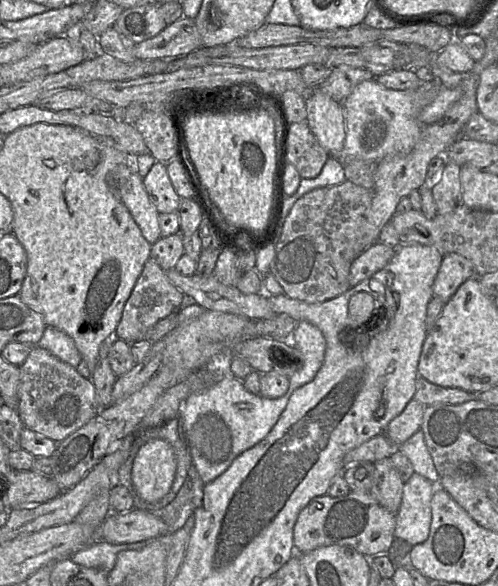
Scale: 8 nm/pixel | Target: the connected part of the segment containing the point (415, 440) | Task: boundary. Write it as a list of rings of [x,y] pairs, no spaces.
[[[419,429],[401,446],[396,447],[412,463],[415,473],[418,473],[432,483],[439,485],[440,476],[434,466],[433,459],[427,448],[423,431]]]

